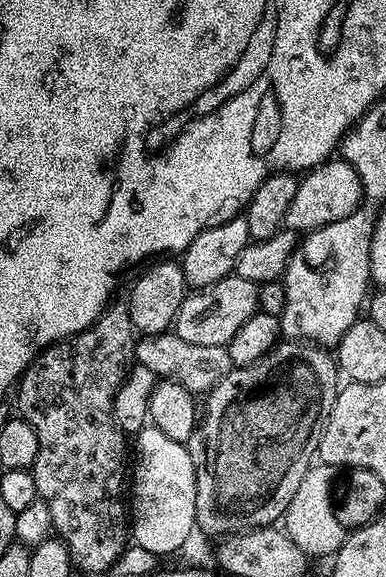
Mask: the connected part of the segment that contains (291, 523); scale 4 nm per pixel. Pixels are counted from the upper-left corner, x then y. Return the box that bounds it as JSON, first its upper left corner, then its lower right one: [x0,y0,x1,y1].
[282,462,348,558]

